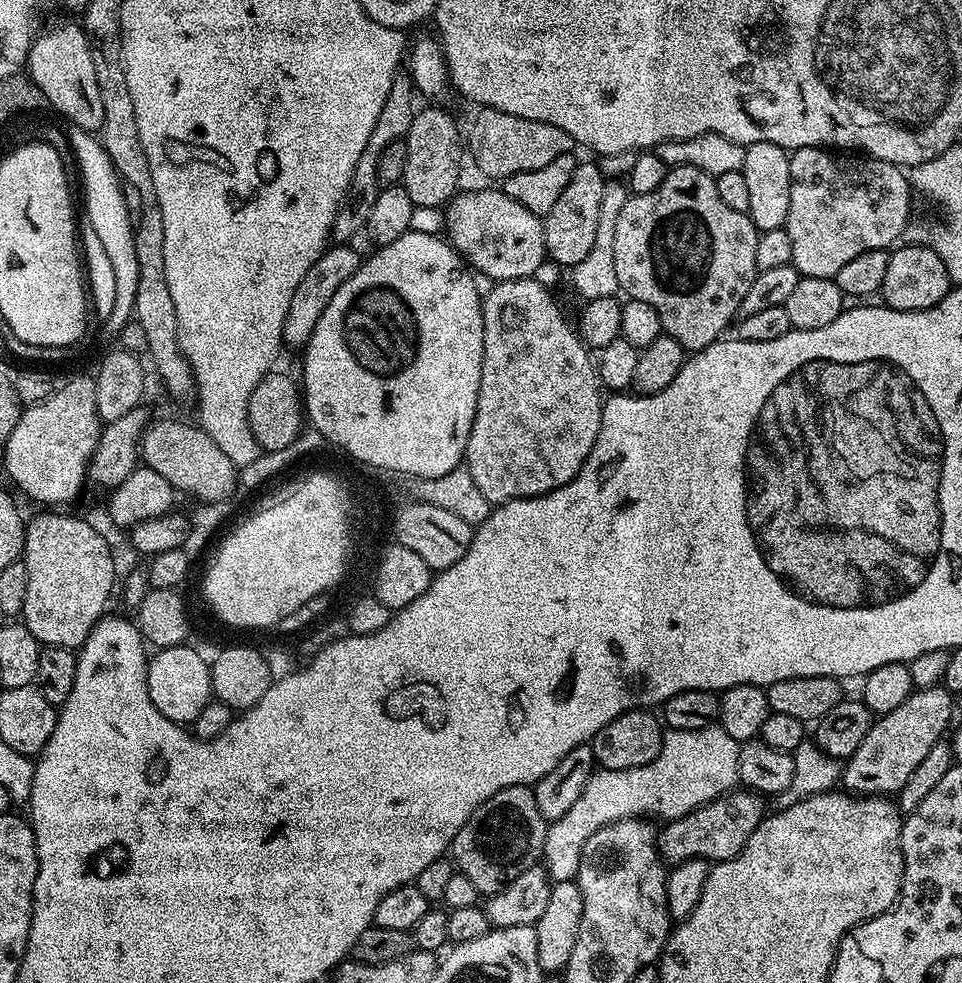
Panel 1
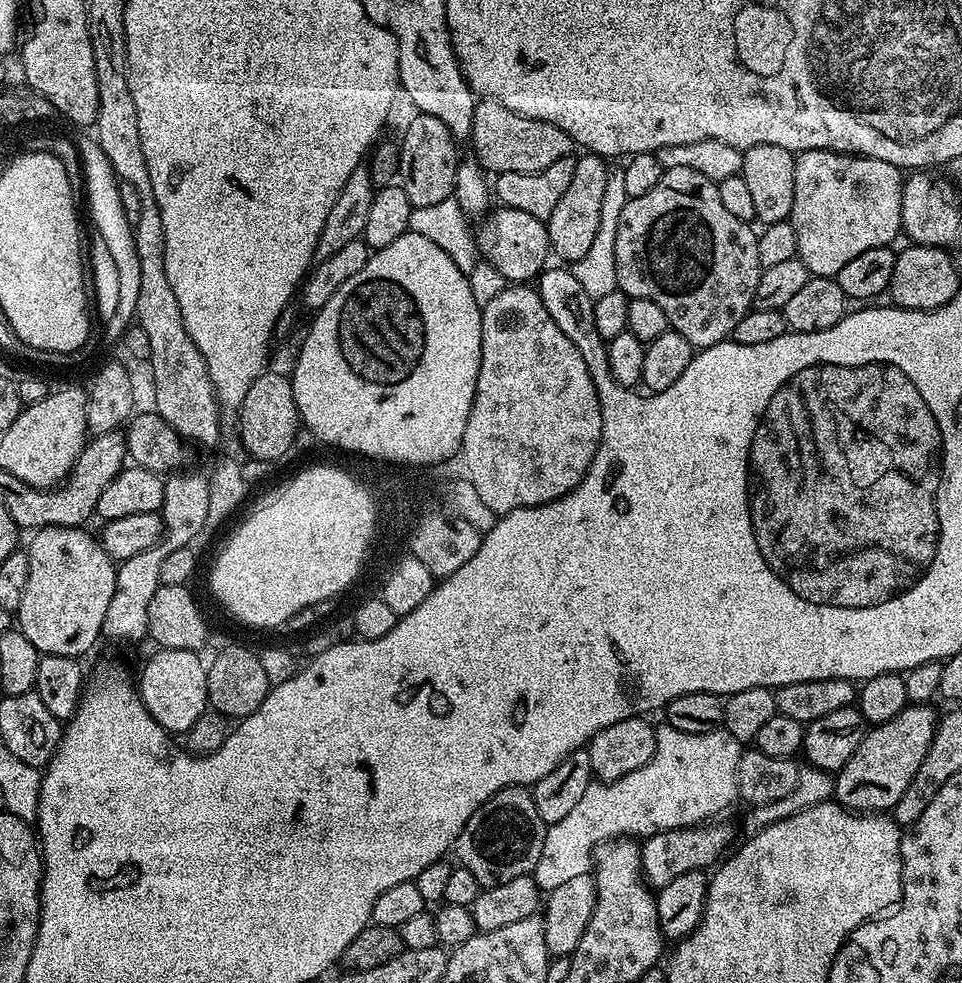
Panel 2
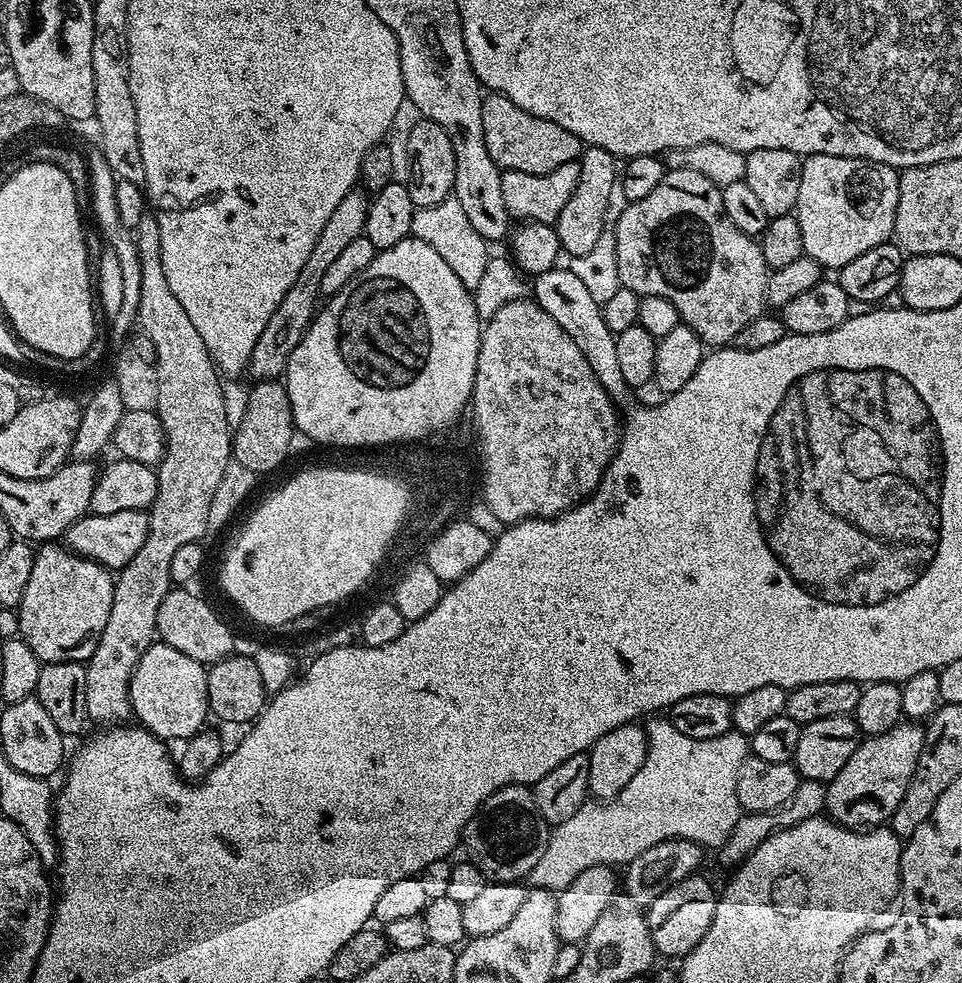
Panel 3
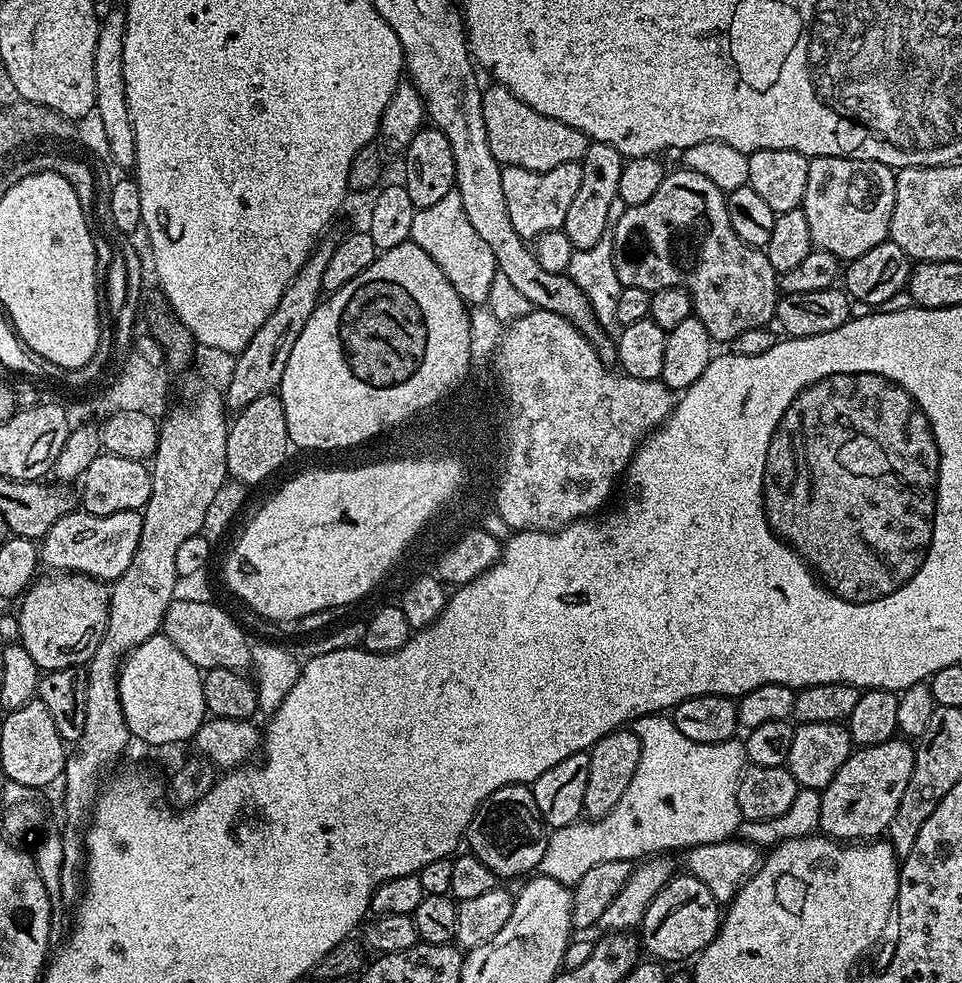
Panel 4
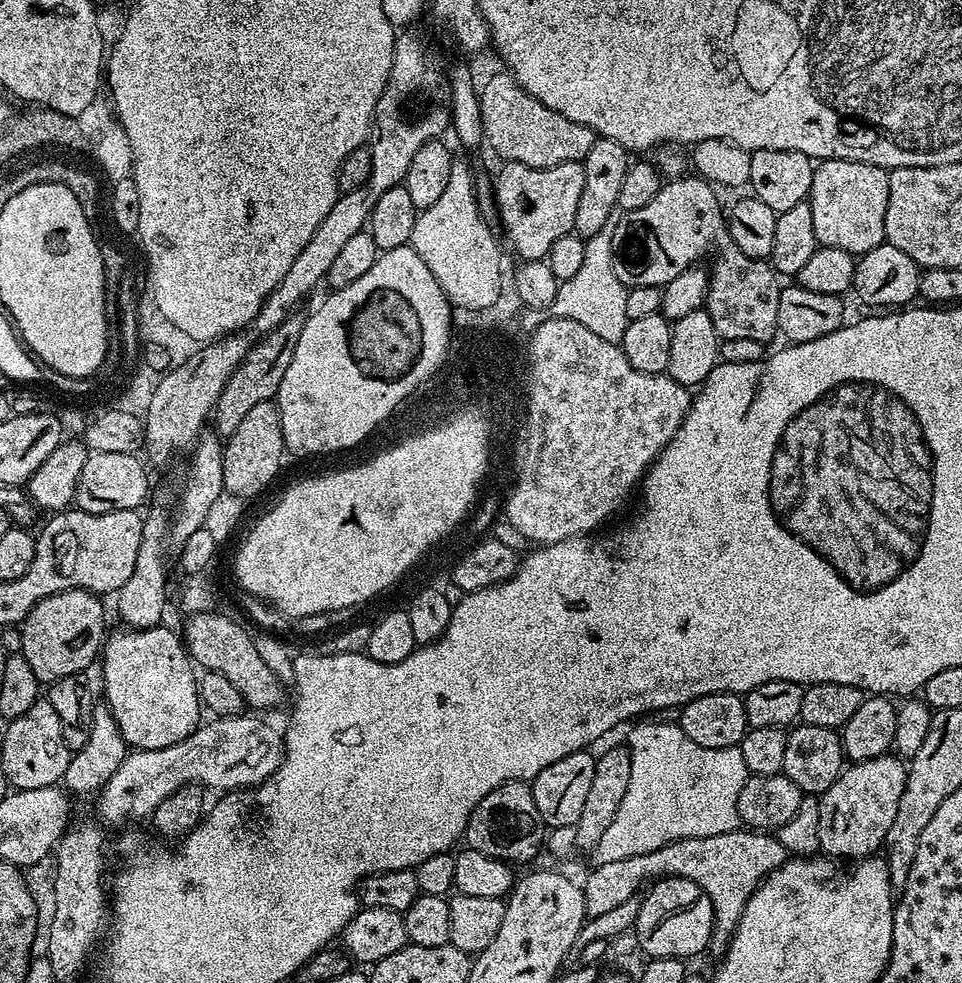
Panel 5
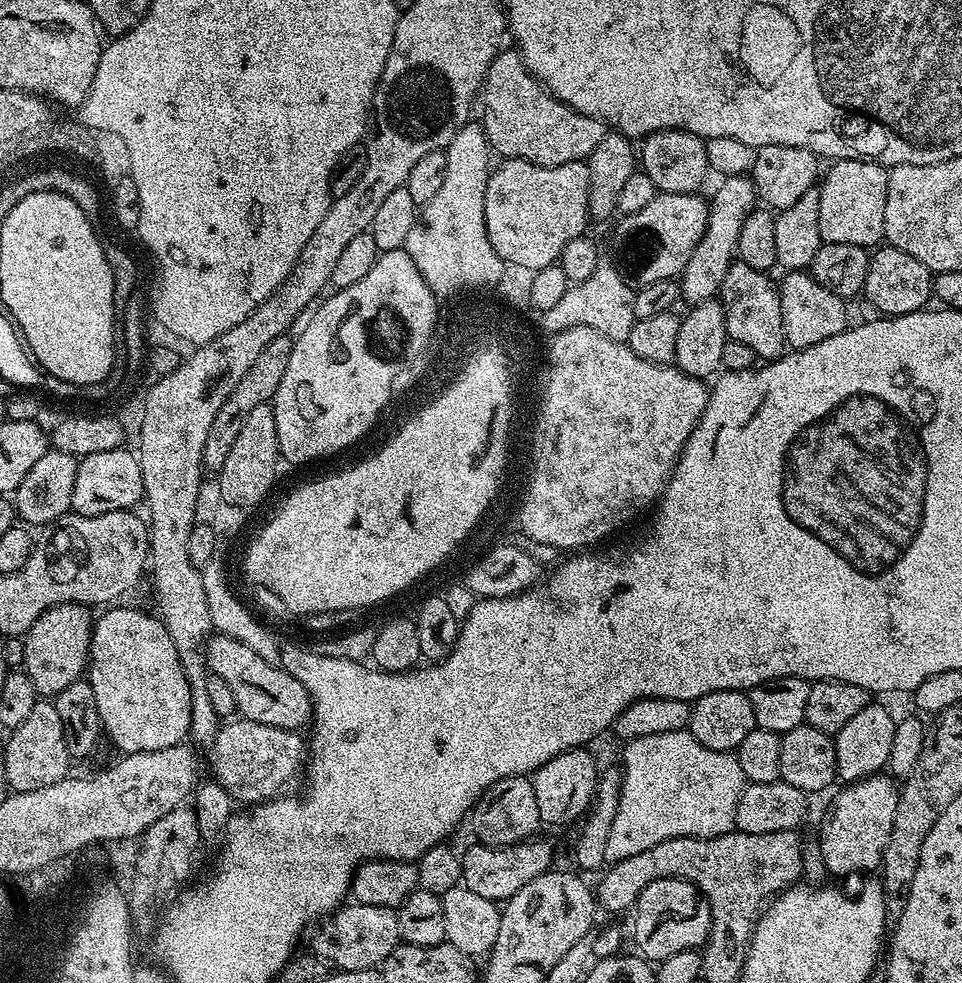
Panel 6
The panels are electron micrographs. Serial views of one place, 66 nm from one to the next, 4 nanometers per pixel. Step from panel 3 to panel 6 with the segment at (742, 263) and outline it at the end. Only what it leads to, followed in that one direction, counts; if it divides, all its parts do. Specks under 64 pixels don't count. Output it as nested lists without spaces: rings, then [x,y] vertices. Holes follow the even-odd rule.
[[[695,192],[686,194],[659,193],[650,206],[638,210],[638,214],[630,214],[623,217],[616,228],[616,256],[618,259],[619,272],[632,286],[658,282],[658,278],[667,280],[679,277],[683,272],[690,254],[700,246],[700,240],[708,225],[708,210],[710,207],[707,199]],[[734,262],[726,274],[718,293],[720,305],[724,307],[724,318],[729,340],[746,342],[750,350],[761,361],[777,360],[785,355],[786,341],[782,330],[782,310],[780,309],[780,290],[768,272],[754,270],[754,266],[746,266]]]

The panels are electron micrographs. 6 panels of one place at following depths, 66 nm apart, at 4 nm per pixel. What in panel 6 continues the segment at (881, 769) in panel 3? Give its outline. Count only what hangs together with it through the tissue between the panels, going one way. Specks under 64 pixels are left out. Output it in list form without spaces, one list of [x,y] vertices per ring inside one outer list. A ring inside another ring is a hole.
[[[888,774],[868,776],[865,780],[848,782],[832,800],[824,821],[820,824],[820,849],[824,867],[836,876],[848,876],[842,883],[843,891],[859,894],[865,881],[860,880],[863,872],[875,873],[884,857],[886,842],[890,842],[890,830],[894,830],[894,814],[898,810],[900,788]]]

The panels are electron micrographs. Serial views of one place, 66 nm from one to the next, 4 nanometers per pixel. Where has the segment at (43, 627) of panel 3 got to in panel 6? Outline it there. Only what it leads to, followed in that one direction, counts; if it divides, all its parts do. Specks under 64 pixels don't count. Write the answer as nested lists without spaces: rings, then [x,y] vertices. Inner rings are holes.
[[[55,604],[50,610],[46,610],[38,618],[38,622],[34,622],[34,626],[30,626],[30,630],[25,632],[24,638],[24,663],[22,670],[30,678],[30,682],[34,682],[34,690],[37,697],[54,698],[62,690],[66,690],[66,686],[70,686],[70,682],[81,679],[85,675],[88,666],[88,655],[90,654],[90,642],[92,641],[92,626],[94,623],[94,612],[89,605],[86,604]]]

